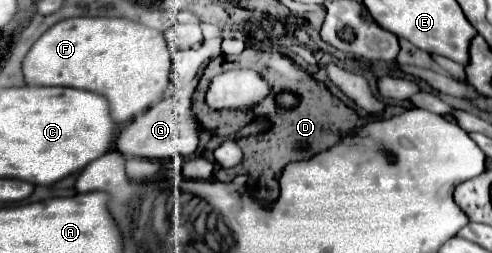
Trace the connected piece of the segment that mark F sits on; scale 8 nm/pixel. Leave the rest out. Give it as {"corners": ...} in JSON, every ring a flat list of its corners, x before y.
{"corners":[[69,18,51,26,31,46,23,60,23,74,29,86,71,86,97,92,109,100,113,120,123,124,149,110,165,94,171,82,171,50,161,32,127,18]]}

